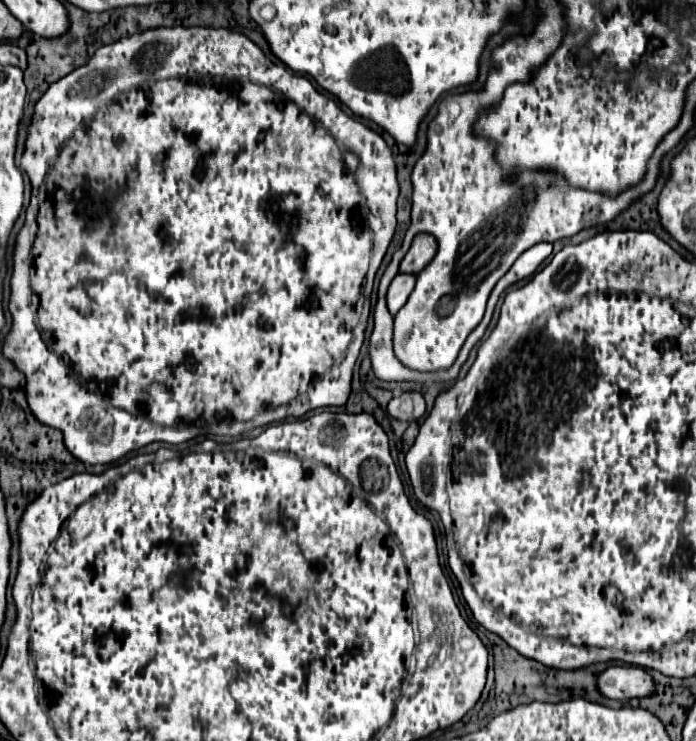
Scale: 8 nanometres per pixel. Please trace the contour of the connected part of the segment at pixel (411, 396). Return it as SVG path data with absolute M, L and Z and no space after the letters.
M406 391L388 403L388 413L402 421L414 421L426 411L424 397L420 391Z

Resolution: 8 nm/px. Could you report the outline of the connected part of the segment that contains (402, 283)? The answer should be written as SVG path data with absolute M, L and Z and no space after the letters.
M398 273L394 277L394 281L390 283L390 289L388 289L388 309L392 315L396 315L400 311L400 307L408 301L414 285L416 285L416 275Z

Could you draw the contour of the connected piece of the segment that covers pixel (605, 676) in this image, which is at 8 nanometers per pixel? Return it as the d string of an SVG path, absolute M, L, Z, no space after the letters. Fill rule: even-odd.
M626 665L608 667L598 677L598 689L602 691L602 695L610 699L620 699L620 701L628 701L634 697L642 699L656 693L654 679L646 669L626 667Z

